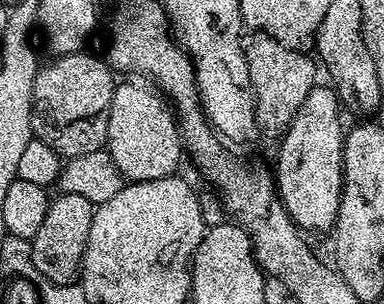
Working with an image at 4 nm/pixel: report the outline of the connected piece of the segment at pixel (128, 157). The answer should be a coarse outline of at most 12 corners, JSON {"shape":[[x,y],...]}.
{"shape":[[152,84],[113,90],[105,145],[126,182],[174,176],[179,122]]}

